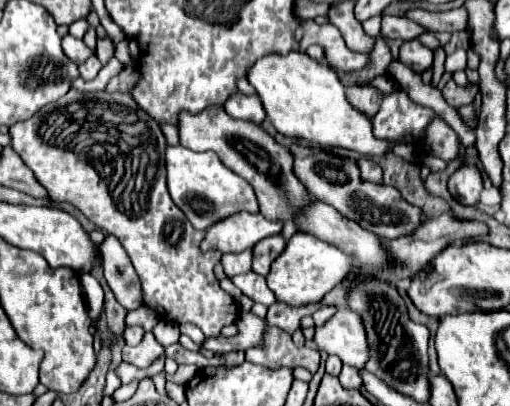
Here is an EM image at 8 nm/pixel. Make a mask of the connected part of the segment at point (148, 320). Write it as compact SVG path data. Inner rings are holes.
M139 306L131 312L127 312L127 318L125 318L127 326L141 326L143 330L153 330L153 326L159 322L159 316L155 314L155 310L147 308L147 306Z

